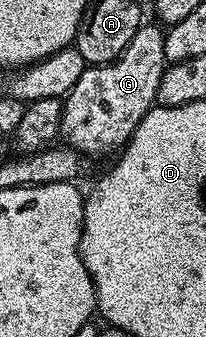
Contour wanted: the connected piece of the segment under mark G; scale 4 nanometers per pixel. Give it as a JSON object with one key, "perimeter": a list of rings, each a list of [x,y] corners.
{"perimeter":[[[141,25],[134,40],[130,40],[128,47],[113,62],[108,62],[104,66],[88,66],[81,69],[78,84],[74,84],[72,89],[67,91],[66,97],[63,99],[64,111],[62,112],[59,137],[65,138],[63,141],[71,149],[77,150],[81,156],[108,154],[111,150],[119,151],[127,146],[128,139],[132,137],[138,124],[146,116],[146,112],[156,105],[158,84],[166,69],[164,61],[165,31],[159,25],[151,25]]]}

